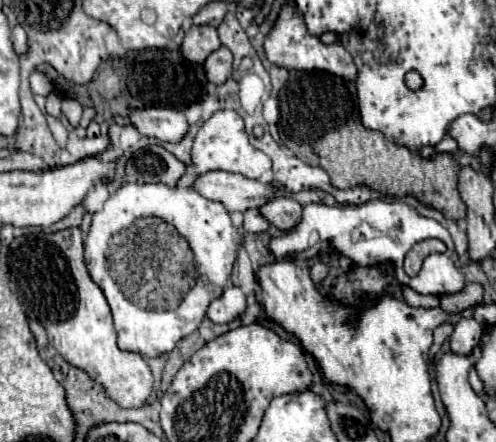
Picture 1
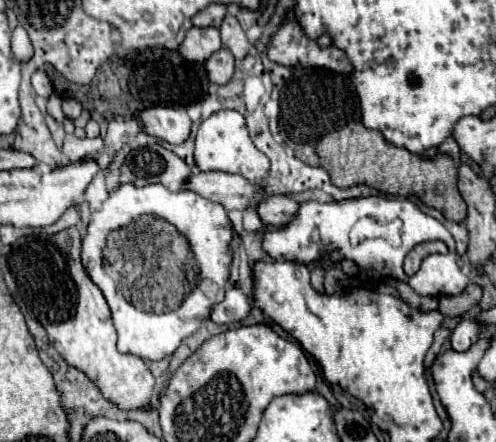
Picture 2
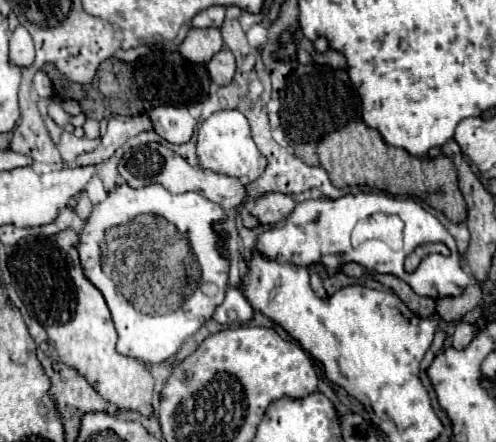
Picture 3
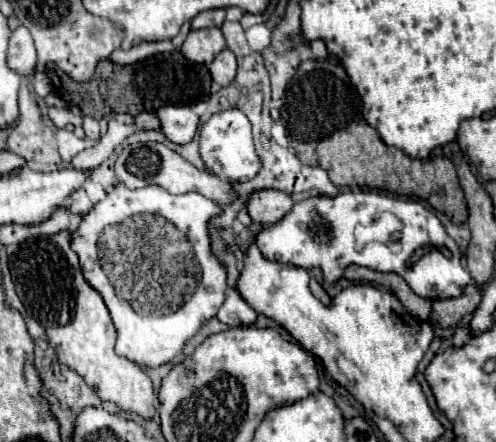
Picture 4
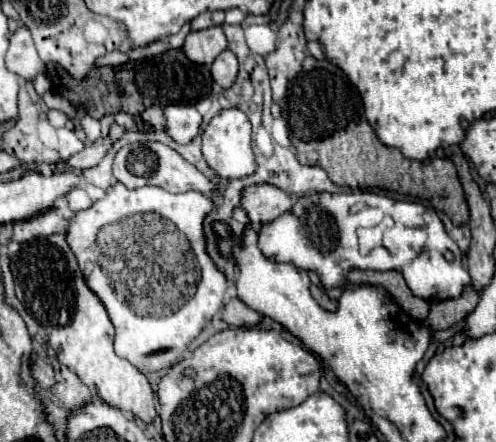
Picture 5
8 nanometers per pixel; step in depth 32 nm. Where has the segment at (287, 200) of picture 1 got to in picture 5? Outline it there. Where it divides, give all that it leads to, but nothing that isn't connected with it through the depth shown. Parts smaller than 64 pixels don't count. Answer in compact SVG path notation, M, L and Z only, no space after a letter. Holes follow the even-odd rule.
M254 184L242 190L240 206L250 222L258 226L288 212L288 208L292 208L292 198L274 184Z

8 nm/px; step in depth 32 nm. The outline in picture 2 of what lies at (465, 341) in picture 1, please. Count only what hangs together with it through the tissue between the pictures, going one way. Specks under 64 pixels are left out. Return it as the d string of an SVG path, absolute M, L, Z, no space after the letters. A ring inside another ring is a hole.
M460 320L460 324L454 328L450 336L452 348L458 352L468 350L478 340L478 334L480 334L480 324L476 320Z

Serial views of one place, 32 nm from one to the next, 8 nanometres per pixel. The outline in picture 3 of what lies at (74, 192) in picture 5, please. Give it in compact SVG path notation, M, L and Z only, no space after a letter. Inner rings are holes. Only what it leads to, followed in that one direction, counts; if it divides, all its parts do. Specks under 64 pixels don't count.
M80 192L80 194L76 196L76 202L74 202L72 210L74 210L80 218L86 218L86 216L88 216L88 212L92 210L92 204L90 204L90 200L88 200L86 192Z

